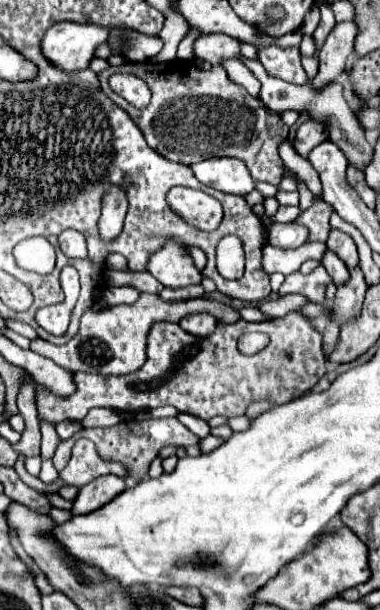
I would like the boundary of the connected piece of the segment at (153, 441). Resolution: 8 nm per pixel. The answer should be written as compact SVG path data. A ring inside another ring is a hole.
M158 418L158 420L130 420L130 422L120 422L112 428L82 428L78 430L70 440L62 442L58 448L56 448L56 454L52 458L56 470L64 470L64 466L68 464L70 460L70 454L72 454L72 446L78 438L88 438L96 444L96 450L98 454L104 458L104 460L114 460L114 462L120 462L124 464L128 470L130 470L130 478L134 482L140 482L142 476L148 472L148 466L150 462L156 458L158 450L164 448L164 446L182 446L182 448L190 448L190 446L196 446L200 444L200 438L196 438L184 424L180 424L176 418Z

